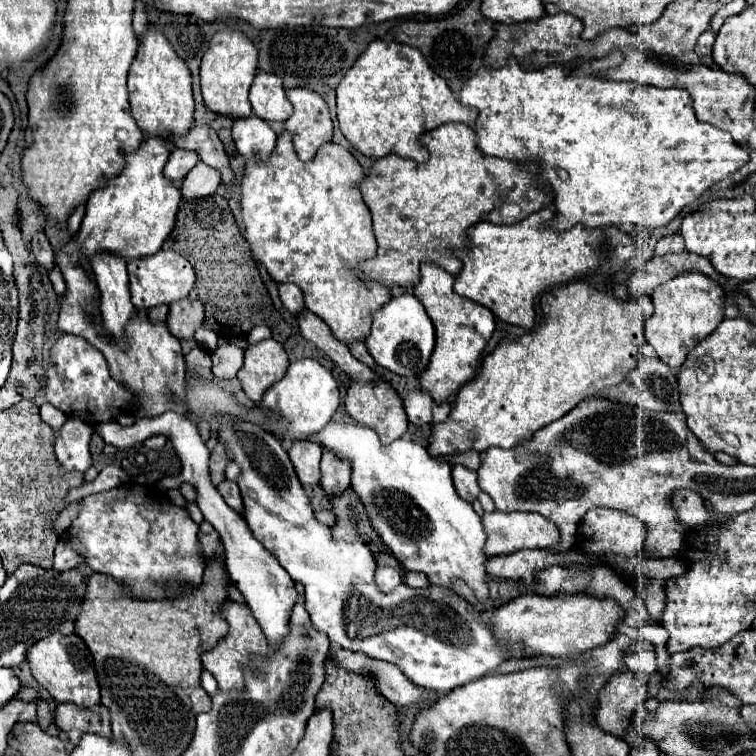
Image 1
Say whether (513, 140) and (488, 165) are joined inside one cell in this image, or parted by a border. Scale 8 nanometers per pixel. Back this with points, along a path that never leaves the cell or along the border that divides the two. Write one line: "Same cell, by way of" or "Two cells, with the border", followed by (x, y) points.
Two cells, with the border (473, 127), (476, 133), (477, 145), (484, 154), (494, 155), (501, 159), (510, 159), (511, 161), (533, 160), (540, 165), (541, 169)

